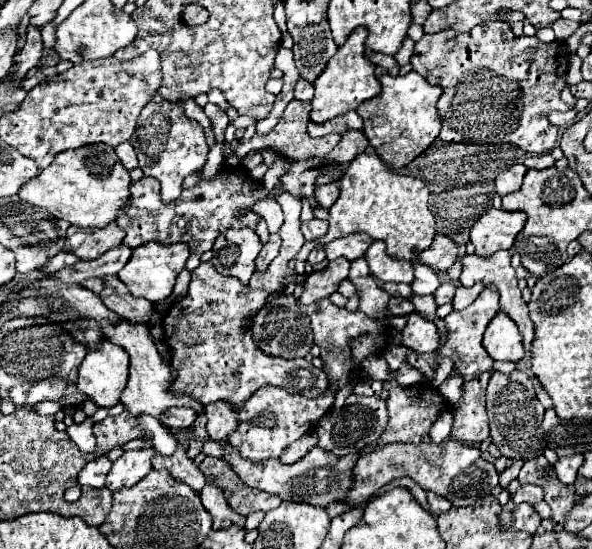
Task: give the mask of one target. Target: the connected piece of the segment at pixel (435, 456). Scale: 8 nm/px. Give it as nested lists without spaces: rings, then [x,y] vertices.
[[[444,440],[440,444],[436,442],[420,442],[420,444],[404,444],[404,442],[392,442],[384,444],[370,454],[362,454],[354,466],[354,486],[350,494],[344,498],[350,506],[358,506],[368,500],[376,490],[380,490],[384,484],[392,482],[394,478],[410,476],[418,486],[424,490],[432,490],[446,500],[452,502],[452,506],[470,506],[480,498],[490,496],[492,488],[498,484],[498,470],[492,462],[486,462],[478,448],[456,442],[456,440]]]

